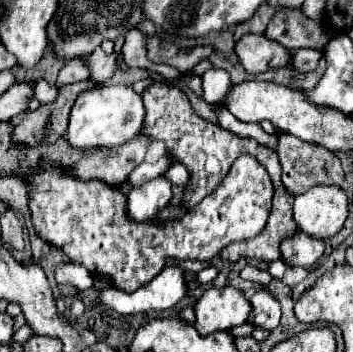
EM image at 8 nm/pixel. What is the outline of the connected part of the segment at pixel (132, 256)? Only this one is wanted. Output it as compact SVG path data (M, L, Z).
M241 155L233 163L233 169L227 173L221 185L217 185L217 189L211 195L207 195L199 205L189 209L181 219L163 225L151 221L147 223L131 221L125 211L125 195L119 187L107 185L97 179L77 181L75 177L63 175L61 167L45 165L43 169L35 169L31 175L25 175L25 181L29 183L29 191L31 191L29 207L39 237L63 249L63 253L67 253L73 263L87 267L93 275L107 275L113 281L113 287L123 291L135 291L145 283L149 283L165 267L165 257L209 261L229 243L255 237L261 231L261 227L267 223L271 211L271 197L273 197L273 185L265 167L251 155Z

